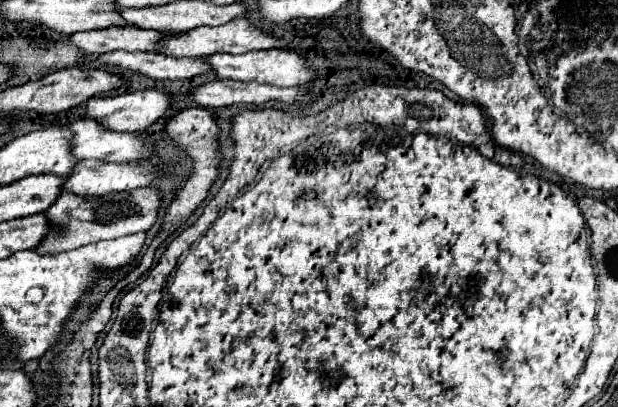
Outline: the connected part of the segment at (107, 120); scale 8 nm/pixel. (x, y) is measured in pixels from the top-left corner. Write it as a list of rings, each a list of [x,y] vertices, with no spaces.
[[[142,90],[112,98],[92,98],[86,114],[112,130],[146,130],[160,120],[174,100],[164,90]]]

